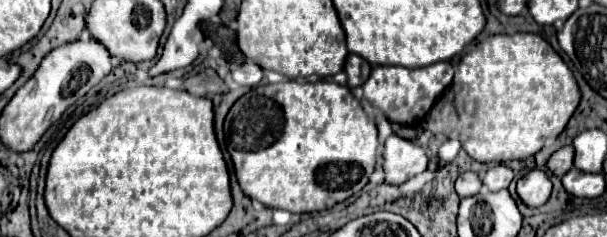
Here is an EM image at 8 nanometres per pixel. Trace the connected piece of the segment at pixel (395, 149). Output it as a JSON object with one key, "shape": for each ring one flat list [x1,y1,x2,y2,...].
{"shape":[[391,134,385,142,383,150,383,170,385,184,399,186,413,176,421,174,427,168,427,154,421,146,415,146,409,140]]}

